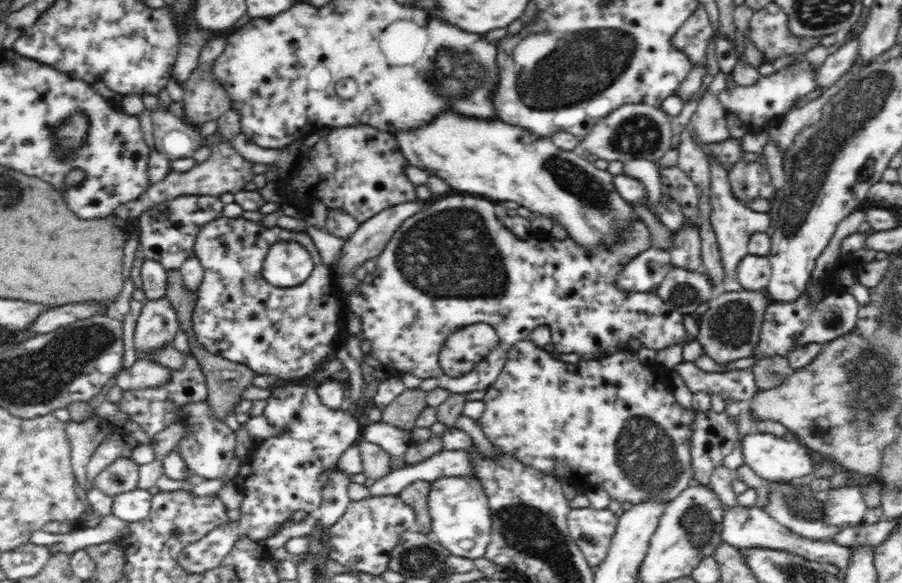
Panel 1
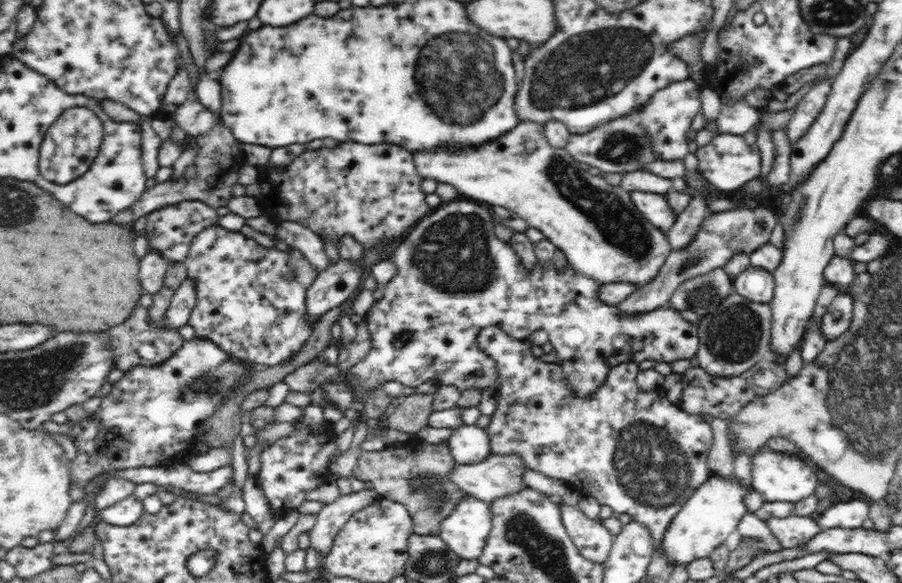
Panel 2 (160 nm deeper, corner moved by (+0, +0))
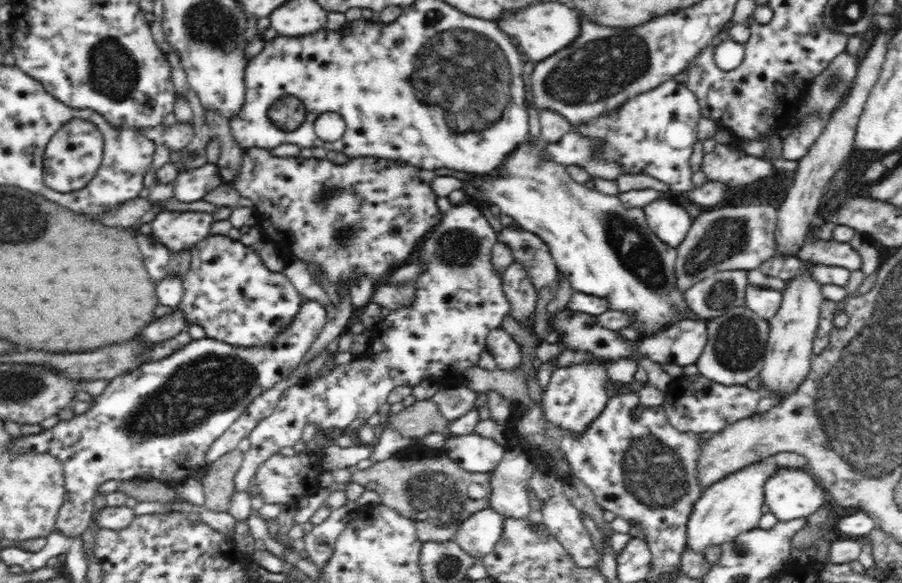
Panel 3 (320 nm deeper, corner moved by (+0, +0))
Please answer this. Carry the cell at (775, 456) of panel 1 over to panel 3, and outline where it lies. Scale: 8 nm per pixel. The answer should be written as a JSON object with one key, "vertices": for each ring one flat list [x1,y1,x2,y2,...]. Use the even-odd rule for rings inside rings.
{"vertices":[[780,469,766,482,764,502,780,522,808,518,829,501,826,492,814,482,810,472]]}

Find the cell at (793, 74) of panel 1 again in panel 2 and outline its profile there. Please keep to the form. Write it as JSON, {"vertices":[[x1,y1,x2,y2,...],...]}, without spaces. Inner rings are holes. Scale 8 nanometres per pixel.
{"vertices":[[757,125,743,135,726,133,712,138,712,142,708,142,706,146,700,146,695,152,699,161,698,171,712,186,721,191,740,189,746,182,758,176,762,177,760,151,756,137]]}

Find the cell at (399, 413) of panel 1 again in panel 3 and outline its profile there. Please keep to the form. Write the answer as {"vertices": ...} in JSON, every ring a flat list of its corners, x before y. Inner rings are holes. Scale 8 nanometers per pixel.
{"vertices":[[418,400,412,406,401,407,398,414,386,416,382,424,391,424,406,438,422,440,431,433,454,437,449,432,449,421,444,419,434,401]]}

